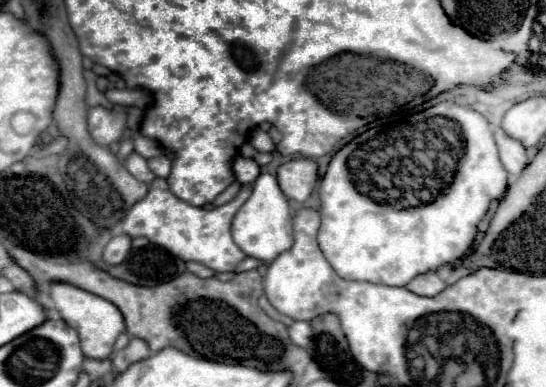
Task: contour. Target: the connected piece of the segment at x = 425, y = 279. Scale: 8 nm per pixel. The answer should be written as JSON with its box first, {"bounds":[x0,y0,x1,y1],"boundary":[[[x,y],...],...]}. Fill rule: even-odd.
{"bounds":[406,271,446,297],"boundary":[[[428,271],[428,273],[422,273],[418,277],[414,277],[408,285],[406,285],[408,291],[416,293],[416,295],[424,295],[424,297],[434,297],[438,295],[440,291],[446,289],[446,283],[438,277],[436,271]]]}

